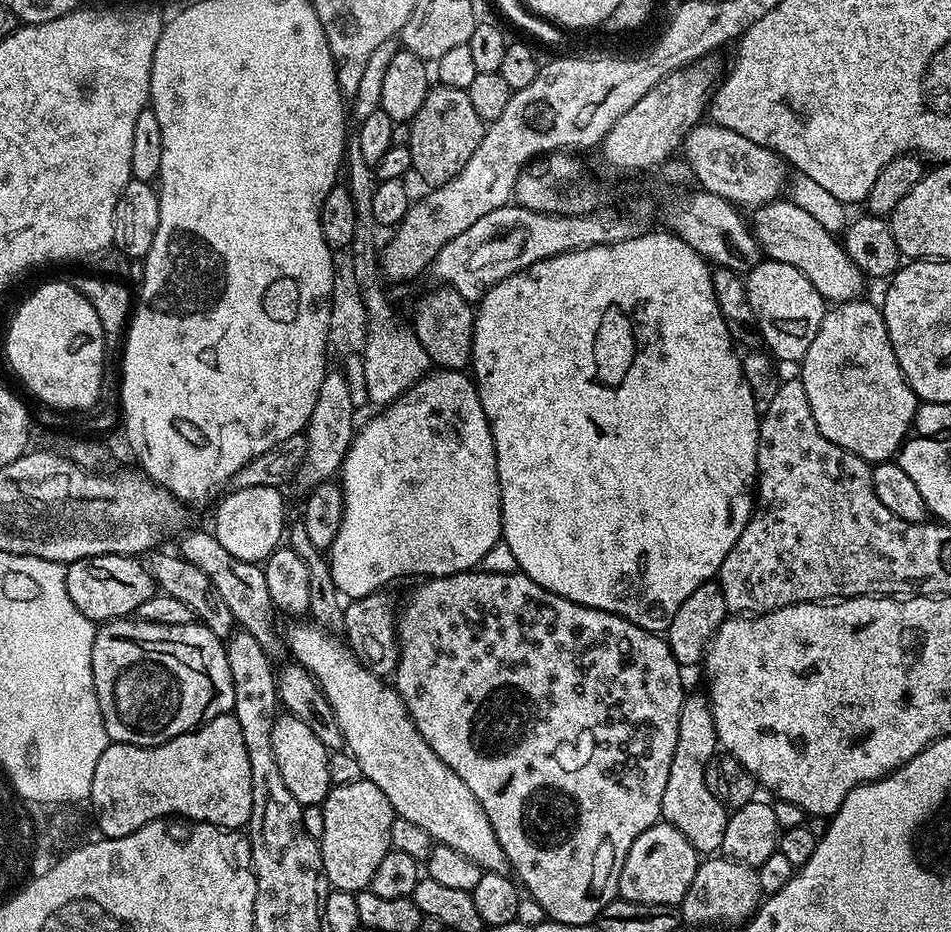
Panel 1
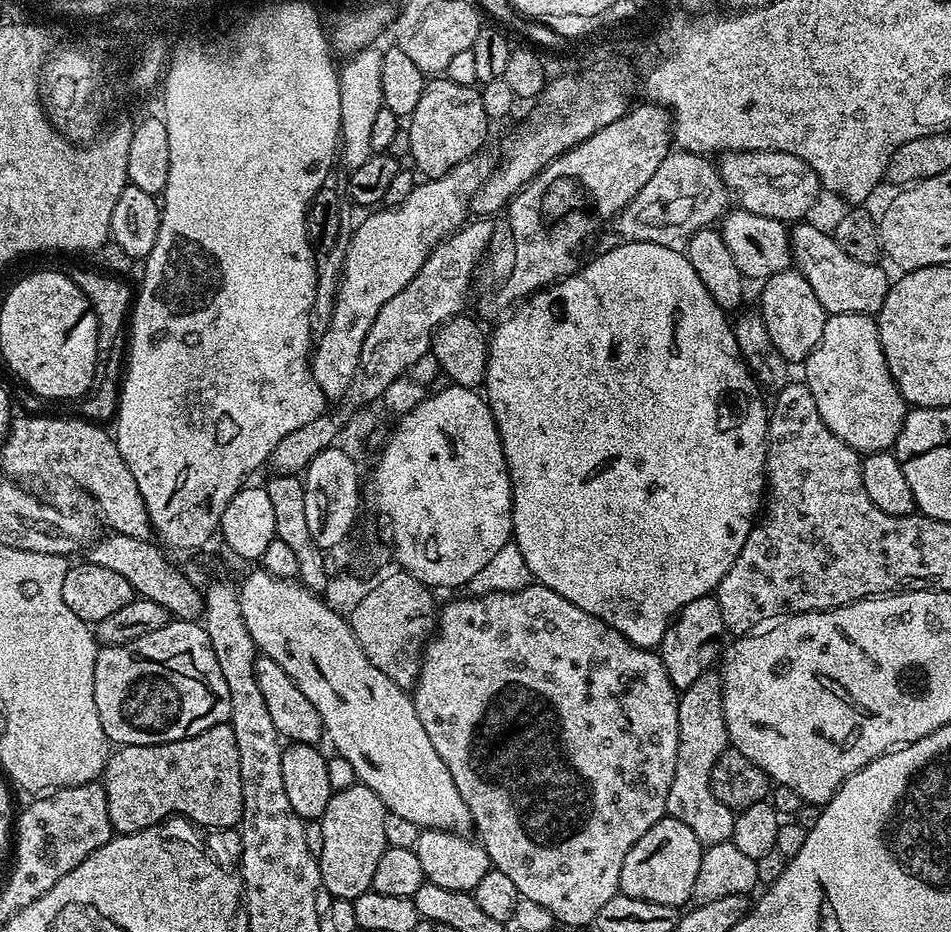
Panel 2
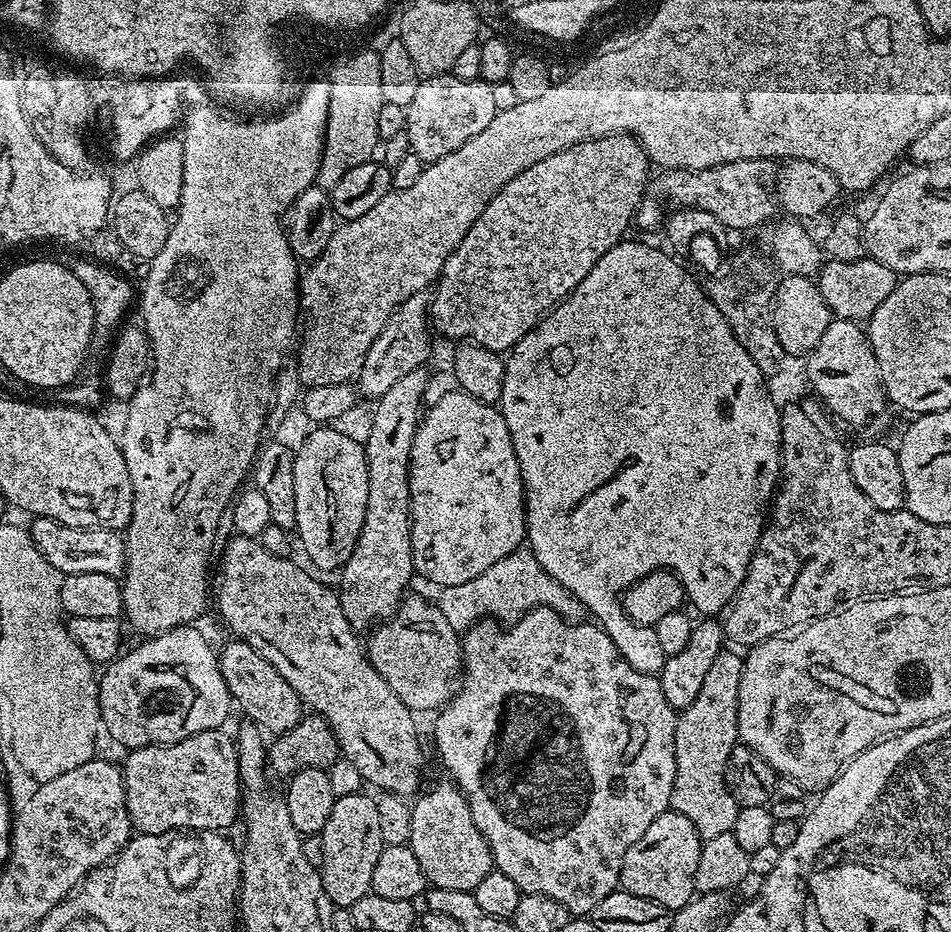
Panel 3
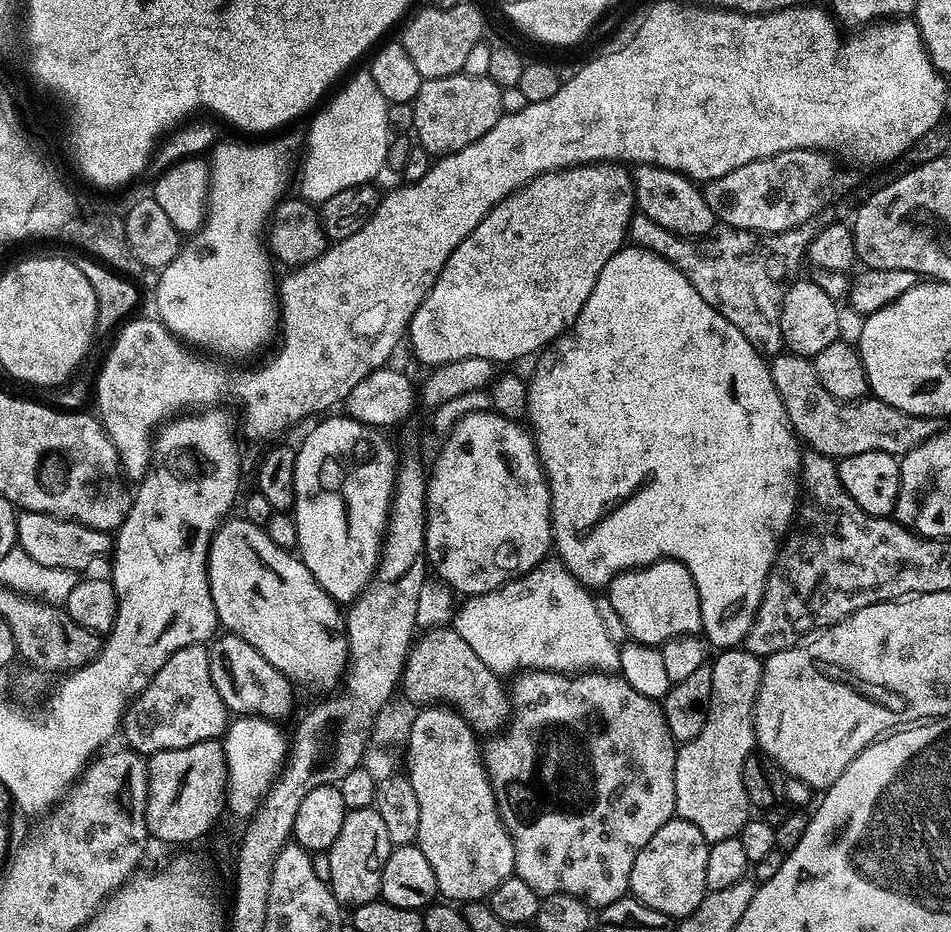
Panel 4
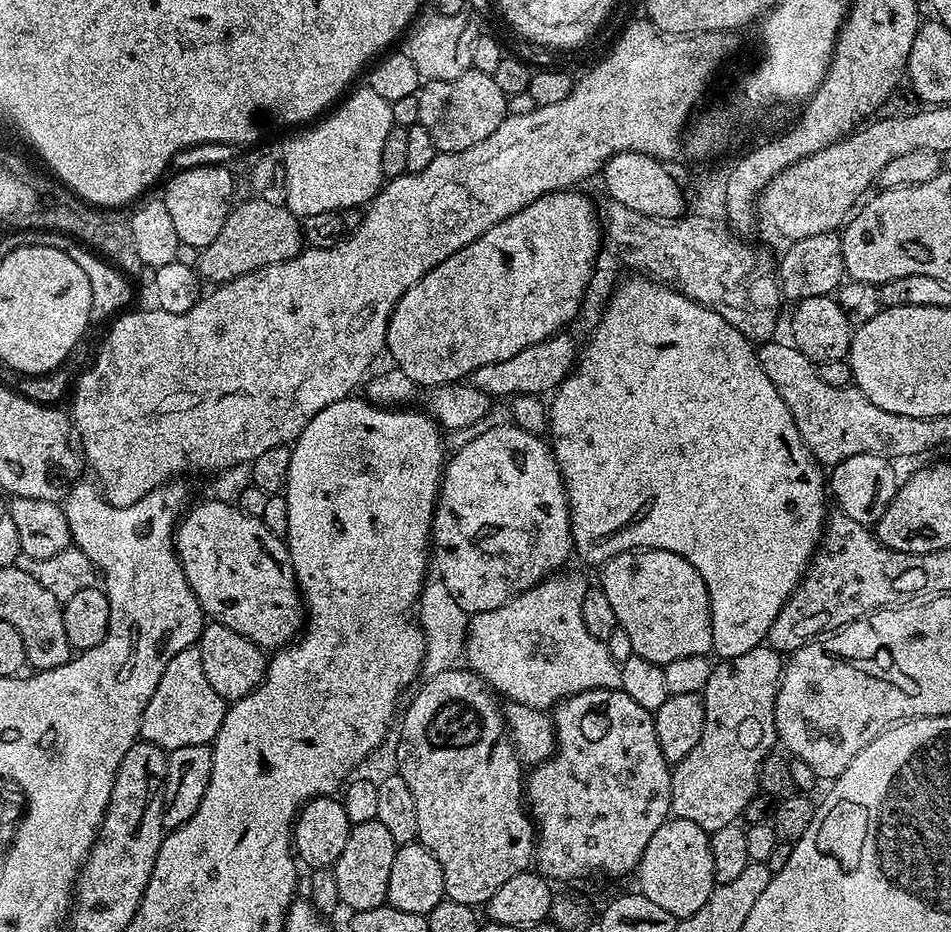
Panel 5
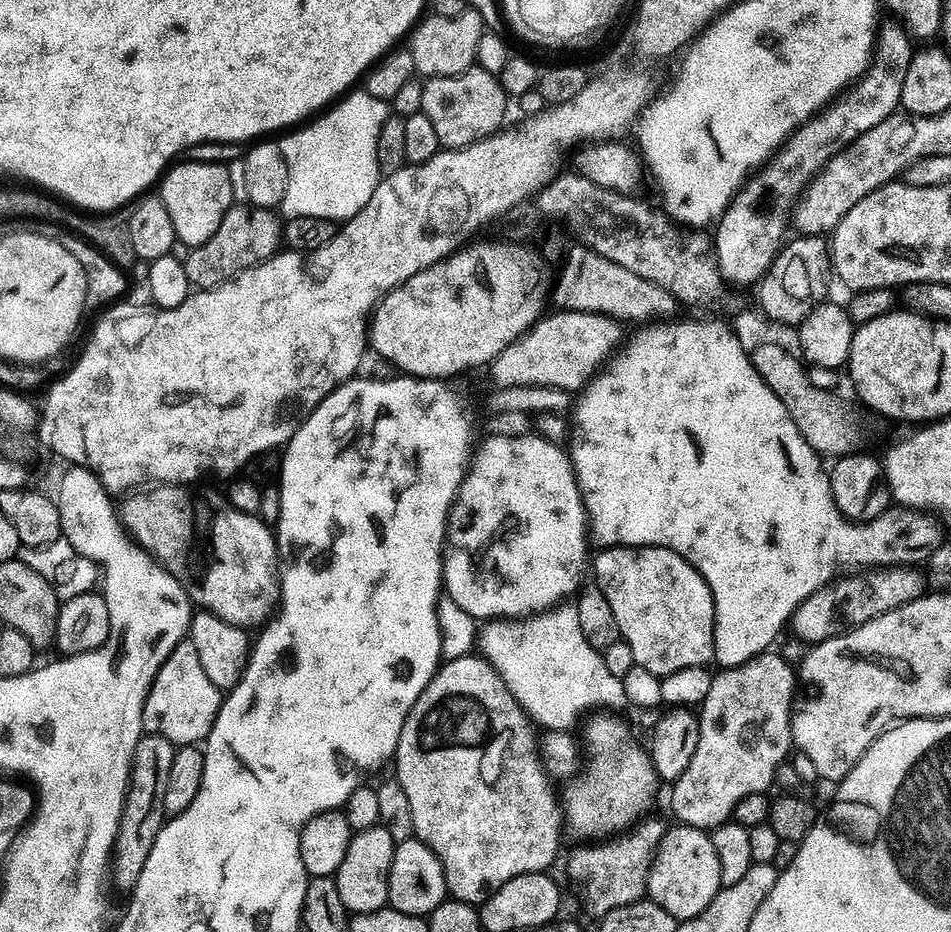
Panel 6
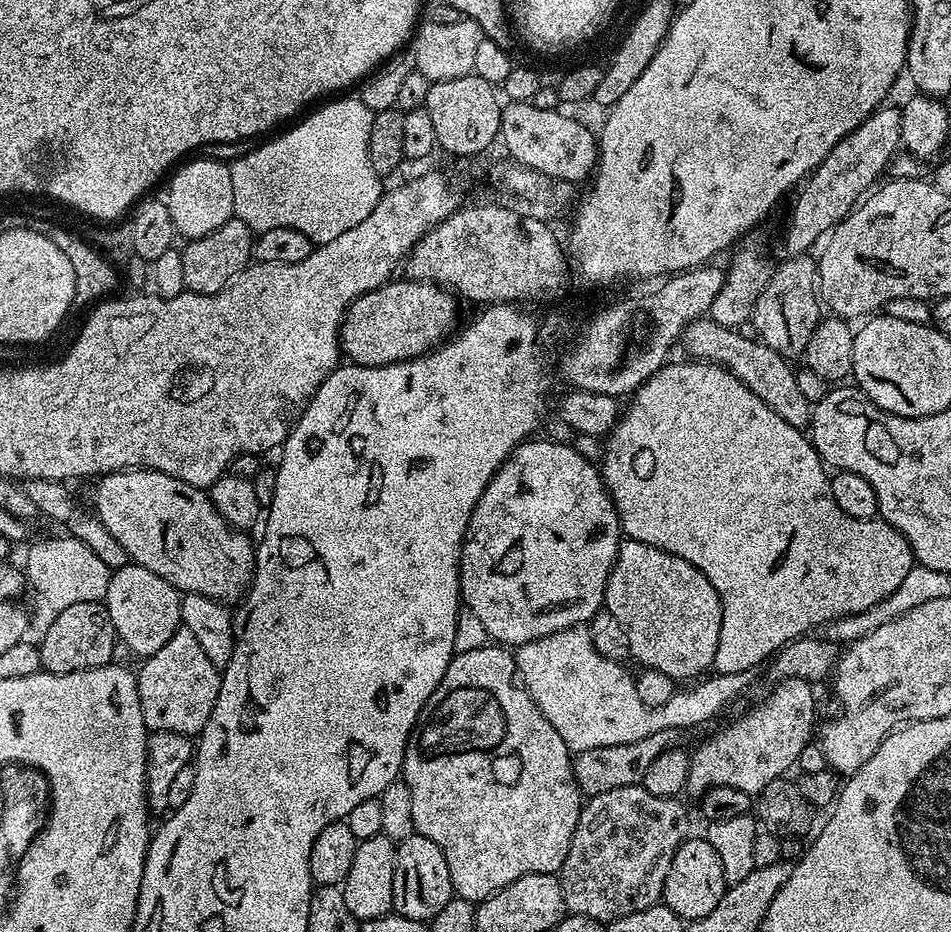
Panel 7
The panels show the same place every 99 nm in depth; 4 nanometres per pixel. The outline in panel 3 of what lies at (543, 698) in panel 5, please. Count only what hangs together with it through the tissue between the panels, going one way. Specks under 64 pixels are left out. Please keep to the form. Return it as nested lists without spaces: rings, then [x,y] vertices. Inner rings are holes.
[[[524,546],[517,548],[515,552],[506,554],[506,558],[498,558],[498,562],[494,562],[494,566],[482,570],[482,574],[478,574],[478,578],[470,578],[470,582],[458,582],[458,586],[440,588],[438,594],[440,597],[435,597],[434,600],[438,610],[442,610],[446,622],[450,622],[450,626],[454,626],[454,630],[461,634],[485,618],[495,618],[501,622],[515,622],[526,615],[531,608],[552,608],[565,618],[579,617],[576,615],[582,612],[578,598],[574,598],[561,584],[554,582],[554,578],[550,578],[550,574],[546,574],[542,562],[538,562],[538,558],[534,558],[534,554]]]

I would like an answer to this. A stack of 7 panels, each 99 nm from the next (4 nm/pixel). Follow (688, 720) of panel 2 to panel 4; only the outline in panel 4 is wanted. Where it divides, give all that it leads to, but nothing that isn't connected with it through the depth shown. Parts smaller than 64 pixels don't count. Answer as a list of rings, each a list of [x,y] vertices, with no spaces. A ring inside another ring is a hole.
[[[744,646],[723,649],[717,656],[710,664],[712,681],[704,724],[696,736],[677,747],[674,766],[676,816],[694,822],[709,842],[737,835],[750,818],[742,766],[757,747],[754,706],[764,669],[761,657]]]

